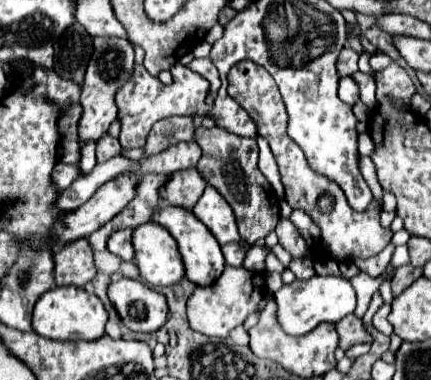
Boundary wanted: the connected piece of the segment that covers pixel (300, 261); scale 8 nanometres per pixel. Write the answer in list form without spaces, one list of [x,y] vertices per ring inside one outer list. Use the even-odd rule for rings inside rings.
[[[294,257],[288,265],[288,269],[298,277],[298,279],[310,279],[312,275],[316,275],[314,271],[314,261],[306,259],[306,257]]]

